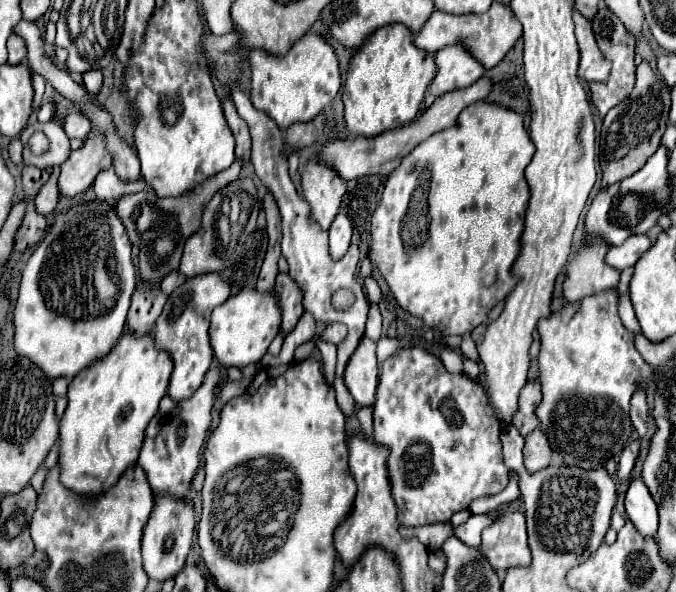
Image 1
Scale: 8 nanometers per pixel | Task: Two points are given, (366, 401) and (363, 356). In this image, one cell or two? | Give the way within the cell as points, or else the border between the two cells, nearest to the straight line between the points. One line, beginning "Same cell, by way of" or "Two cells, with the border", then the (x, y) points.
Same cell, by way of (361, 397)

